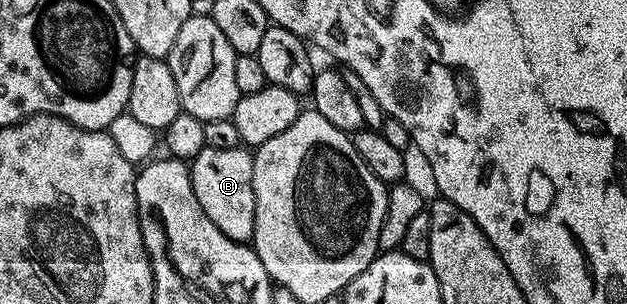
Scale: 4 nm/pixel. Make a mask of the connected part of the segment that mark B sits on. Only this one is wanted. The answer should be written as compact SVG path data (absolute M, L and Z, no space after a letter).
M246 147L233 150L203 148L190 161L193 194L205 210L205 218L225 234L225 238L245 244L255 239L255 195L253 194L253 155Z

